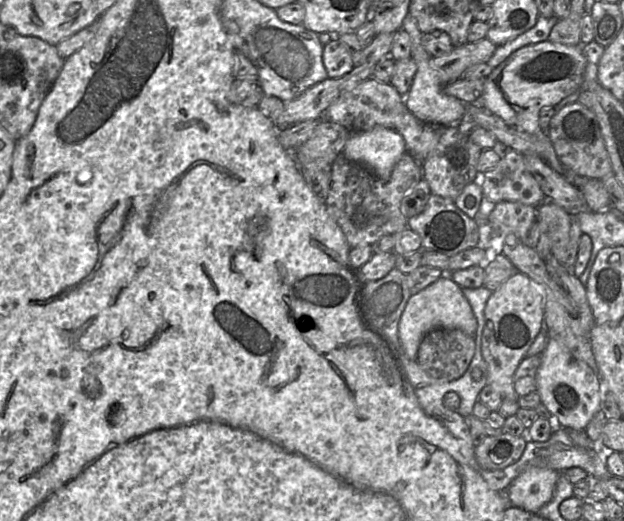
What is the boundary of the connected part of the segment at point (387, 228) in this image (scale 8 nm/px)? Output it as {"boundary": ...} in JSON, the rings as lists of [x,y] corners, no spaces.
{"boundary":[[[406,152],[387,181],[376,178],[369,170],[347,160],[341,153],[332,164],[330,190],[325,205],[351,248],[373,245],[382,237],[392,236],[407,227],[408,219],[400,209],[401,201],[422,179],[422,164]]]}

